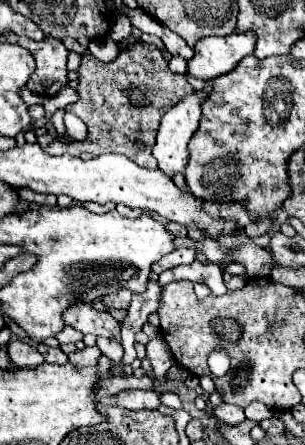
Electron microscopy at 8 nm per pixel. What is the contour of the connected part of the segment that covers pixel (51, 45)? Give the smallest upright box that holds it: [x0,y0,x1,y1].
[31,38,67,96]

